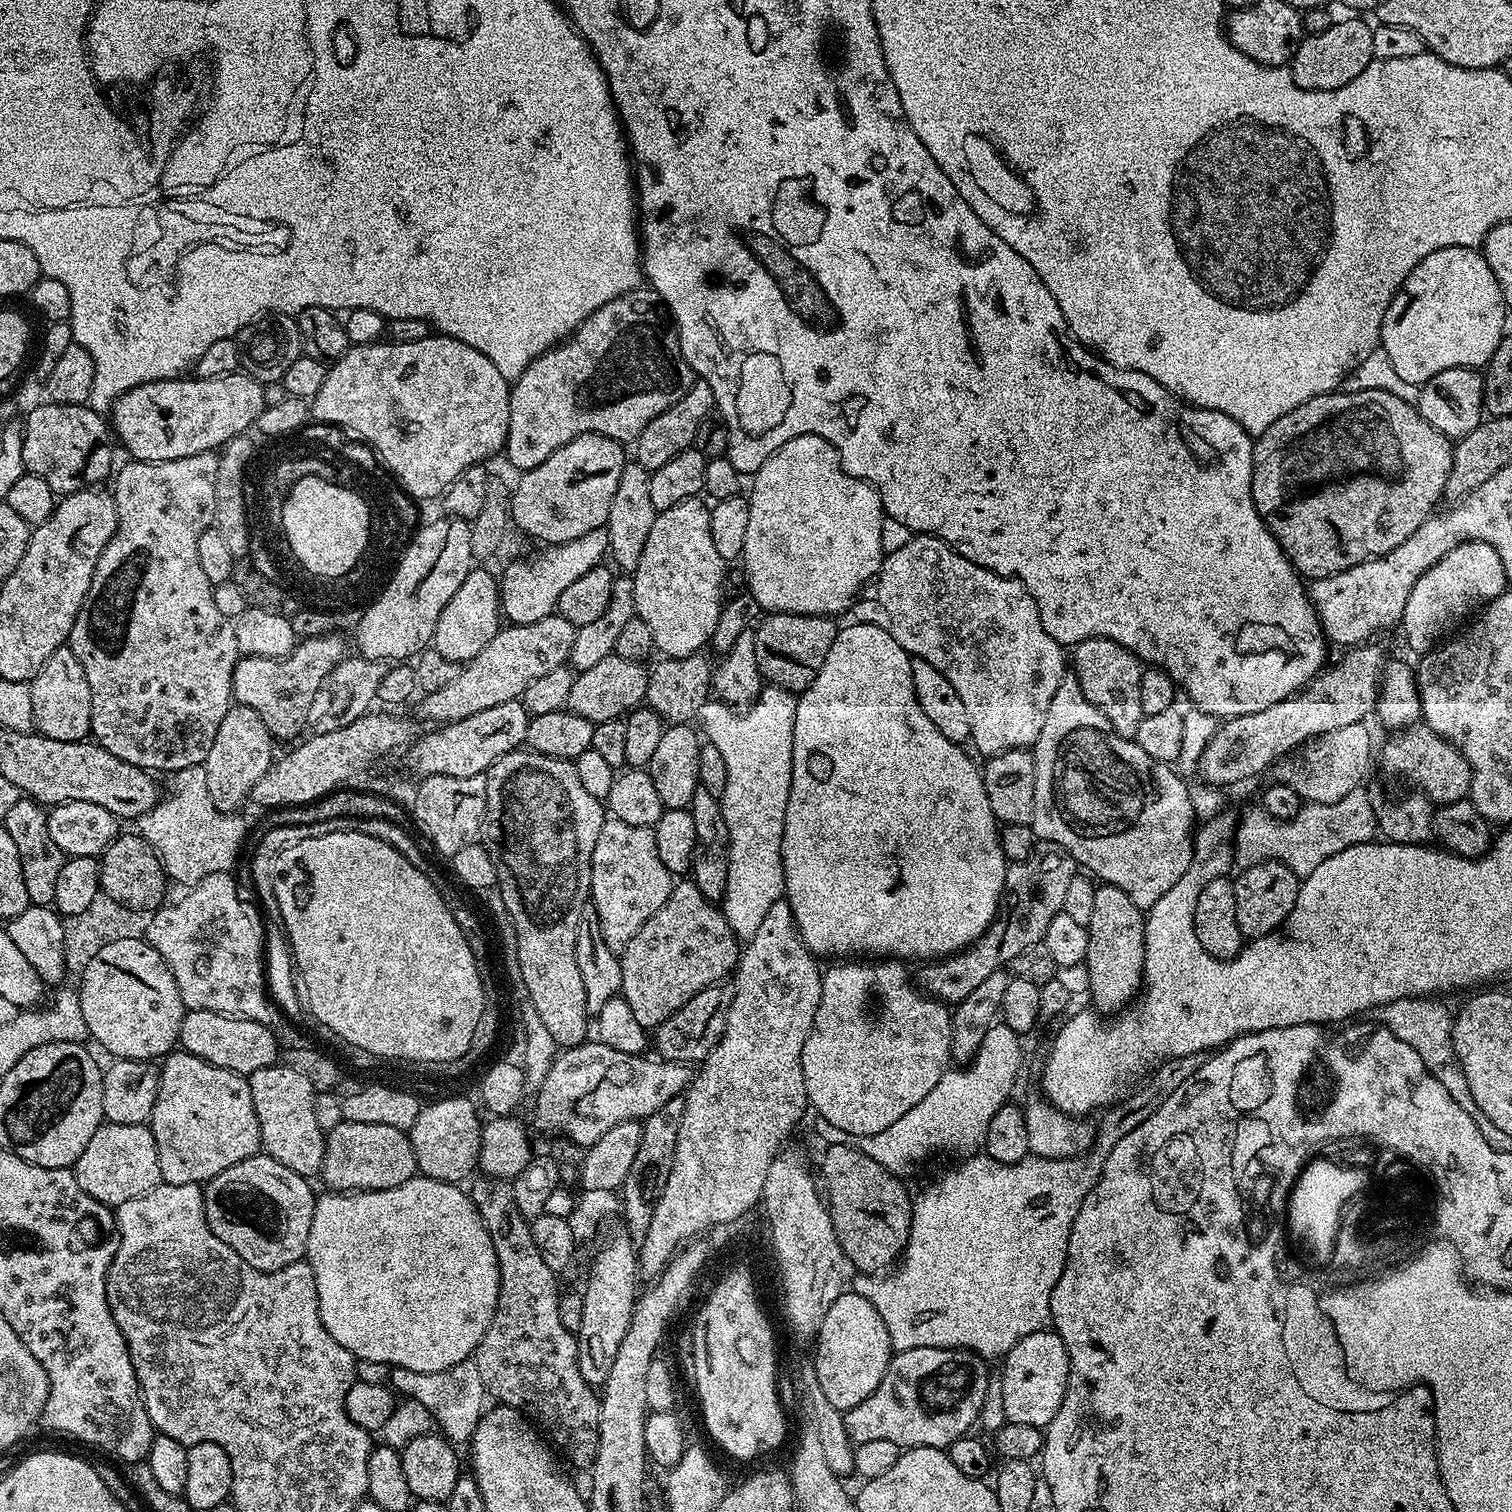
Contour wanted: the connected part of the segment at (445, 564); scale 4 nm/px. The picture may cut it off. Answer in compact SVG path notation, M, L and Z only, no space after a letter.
M464 518L439 519L417 527L405 550L408 556L404 554L400 572L392 580L392 588L364 616L364 624L360 624L360 648L364 648L366 659L404 662L423 652L432 643L434 626L438 626L446 602L454 598L458 586L466 582L466 574L472 572L471 523Z

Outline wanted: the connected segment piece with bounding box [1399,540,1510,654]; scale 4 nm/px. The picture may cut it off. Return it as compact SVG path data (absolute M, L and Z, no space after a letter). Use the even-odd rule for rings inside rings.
M1477 540L1454 546L1450 554L1430 566L1430 570L1414 582L1414 590L1410 590L1410 599L1406 601L1406 610L1399 623L1399 627L1404 628L1405 642L1416 654L1432 651L1441 639L1439 636L1455 620L1462 619L1467 612L1483 609L1485 604L1502 595L1509 584L1510 578L1505 574L1502 558L1498 558L1494 546Z

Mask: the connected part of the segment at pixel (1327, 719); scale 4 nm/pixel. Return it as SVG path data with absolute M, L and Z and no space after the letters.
M1376 642L1352 646L1345 652L1348 653L1333 668L1325 667L1299 694L1276 702L1274 706L1266 706L1266 710L1225 719L1198 761L1198 773L1205 780L1203 783L1224 790L1227 784L1252 780L1315 736L1367 721L1367 716L1373 715L1376 697L1380 695L1380 677L1386 655Z

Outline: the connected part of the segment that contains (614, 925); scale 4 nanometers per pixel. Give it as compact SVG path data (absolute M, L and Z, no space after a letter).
M605 819L598 842L594 842L590 906L598 914L602 938L610 950L623 952L630 938L642 930L654 913L662 910L662 902L670 898L673 883L672 872L658 858L658 842L652 828Z

